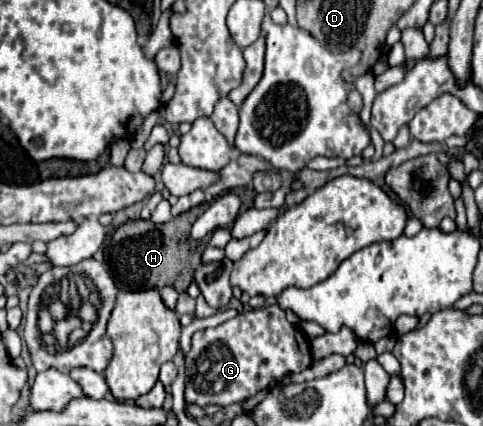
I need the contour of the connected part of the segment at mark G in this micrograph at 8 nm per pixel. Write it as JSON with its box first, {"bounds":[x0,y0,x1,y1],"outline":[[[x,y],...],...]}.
{"bounds":[185,305,313,405],"outline":[[[279,305],[249,309],[213,329],[203,329],[193,335],[191,351],[185,357],[185,373],[187,373],[185,399],[187,403],[197,403],[197,405],[207,405],[207,403],[231,405],[231,403],[237,403],[241,399],[255,395],[257,391],[265,389],[271,381],[283,375],[299,373],[307,369],[311,363],[313,363],[313,357],[311,357],[309,337],[303,335],[297,327],[293,327],[287,321],[285,311]]]}

